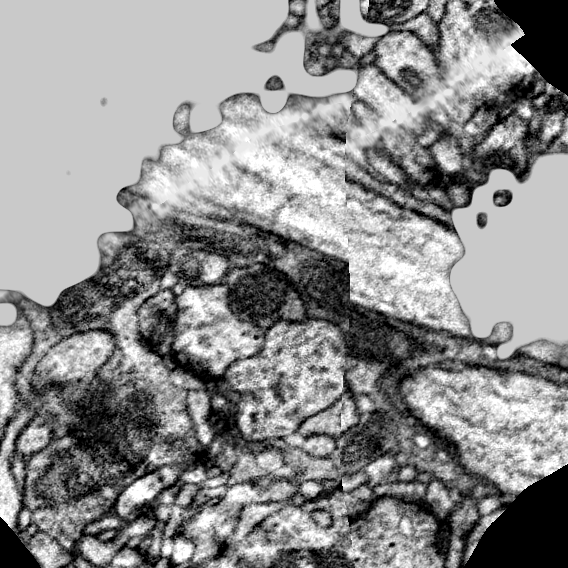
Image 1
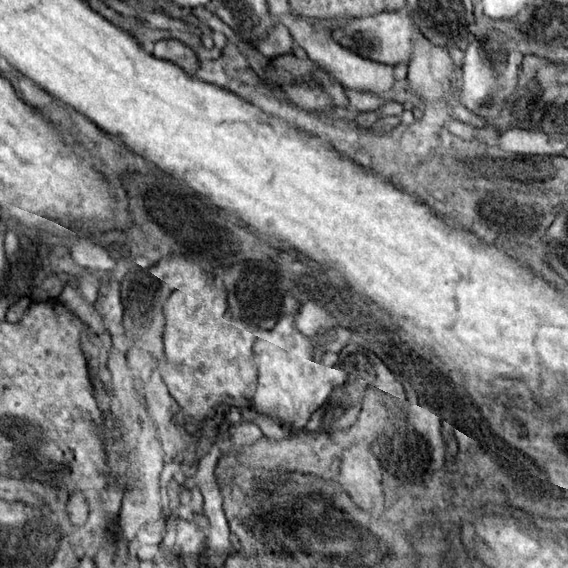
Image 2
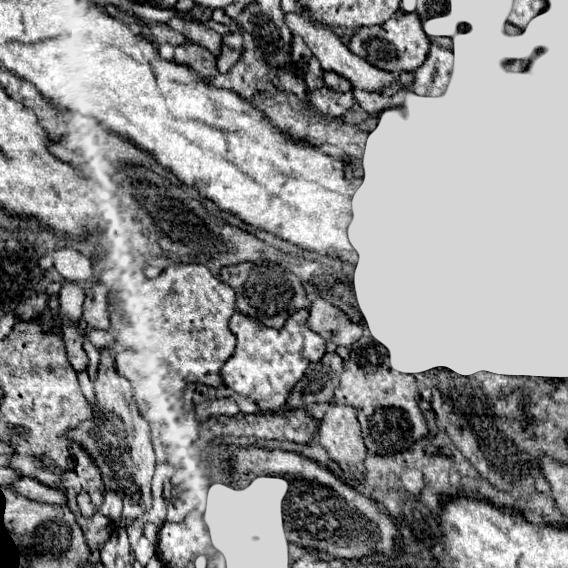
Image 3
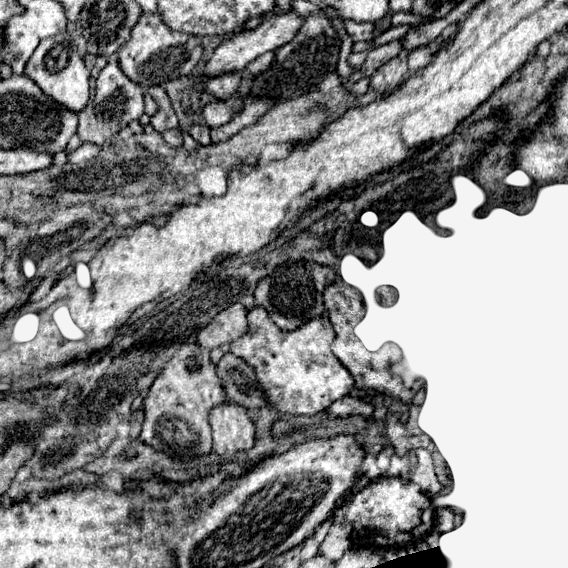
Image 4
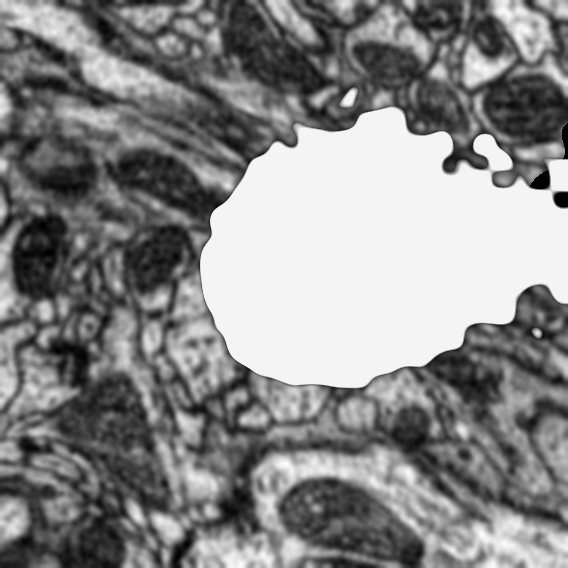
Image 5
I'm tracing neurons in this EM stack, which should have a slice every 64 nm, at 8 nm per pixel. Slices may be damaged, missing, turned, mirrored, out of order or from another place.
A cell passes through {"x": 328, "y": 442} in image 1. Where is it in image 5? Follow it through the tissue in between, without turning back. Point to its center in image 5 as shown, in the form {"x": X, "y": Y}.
{"x": 152, "y": 333}

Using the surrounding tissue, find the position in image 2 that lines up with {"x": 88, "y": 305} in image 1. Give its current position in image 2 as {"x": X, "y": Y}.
{"x": 393, "y": 457}

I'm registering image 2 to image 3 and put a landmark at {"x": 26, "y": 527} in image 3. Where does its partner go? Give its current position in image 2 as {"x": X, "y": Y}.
{"x": 12, "y": 528}

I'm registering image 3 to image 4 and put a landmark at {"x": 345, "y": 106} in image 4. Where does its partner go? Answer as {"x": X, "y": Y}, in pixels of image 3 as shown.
{"x": 233, "y": 89}

